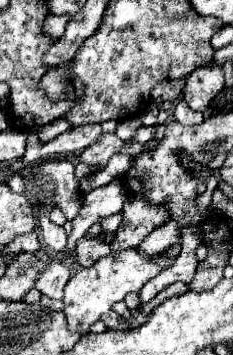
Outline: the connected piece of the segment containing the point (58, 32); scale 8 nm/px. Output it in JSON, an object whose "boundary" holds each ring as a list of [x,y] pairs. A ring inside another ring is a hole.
{"boundary":[[[46,16],[44,24],[42,24],[42,34],[50,36],[52,40],[58,40],[58,36],[62,36],[66,24],[68,24],[66,16]]]}

